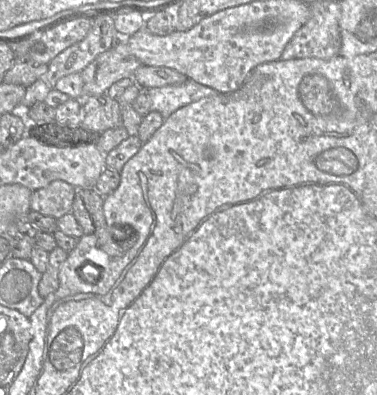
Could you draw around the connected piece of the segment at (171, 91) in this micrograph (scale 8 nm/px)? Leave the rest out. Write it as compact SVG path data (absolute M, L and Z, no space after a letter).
M189 78L182 84L156 87L143 91L147 92L151 101L151 111L159 112L164 120L190 103L219 94L213 88Z

